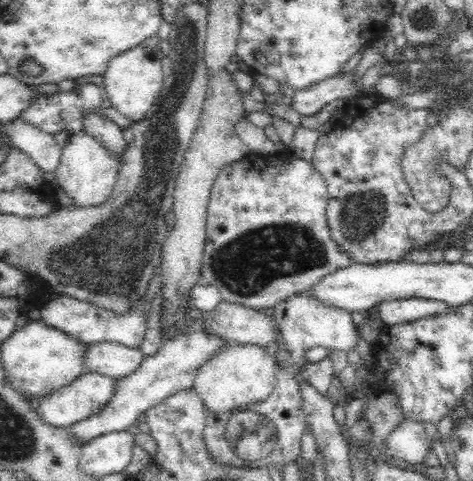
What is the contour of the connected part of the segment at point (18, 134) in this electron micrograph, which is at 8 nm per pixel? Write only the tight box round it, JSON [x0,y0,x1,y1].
[2,117,61,174]

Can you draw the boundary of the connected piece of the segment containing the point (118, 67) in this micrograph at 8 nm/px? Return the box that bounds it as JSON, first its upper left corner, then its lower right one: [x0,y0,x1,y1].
[103,37,164,121]

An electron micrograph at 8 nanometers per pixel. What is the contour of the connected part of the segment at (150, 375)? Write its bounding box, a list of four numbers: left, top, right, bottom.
[67,325,226,448]

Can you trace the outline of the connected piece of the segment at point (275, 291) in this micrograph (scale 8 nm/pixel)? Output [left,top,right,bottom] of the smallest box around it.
[200,151,354,311]

